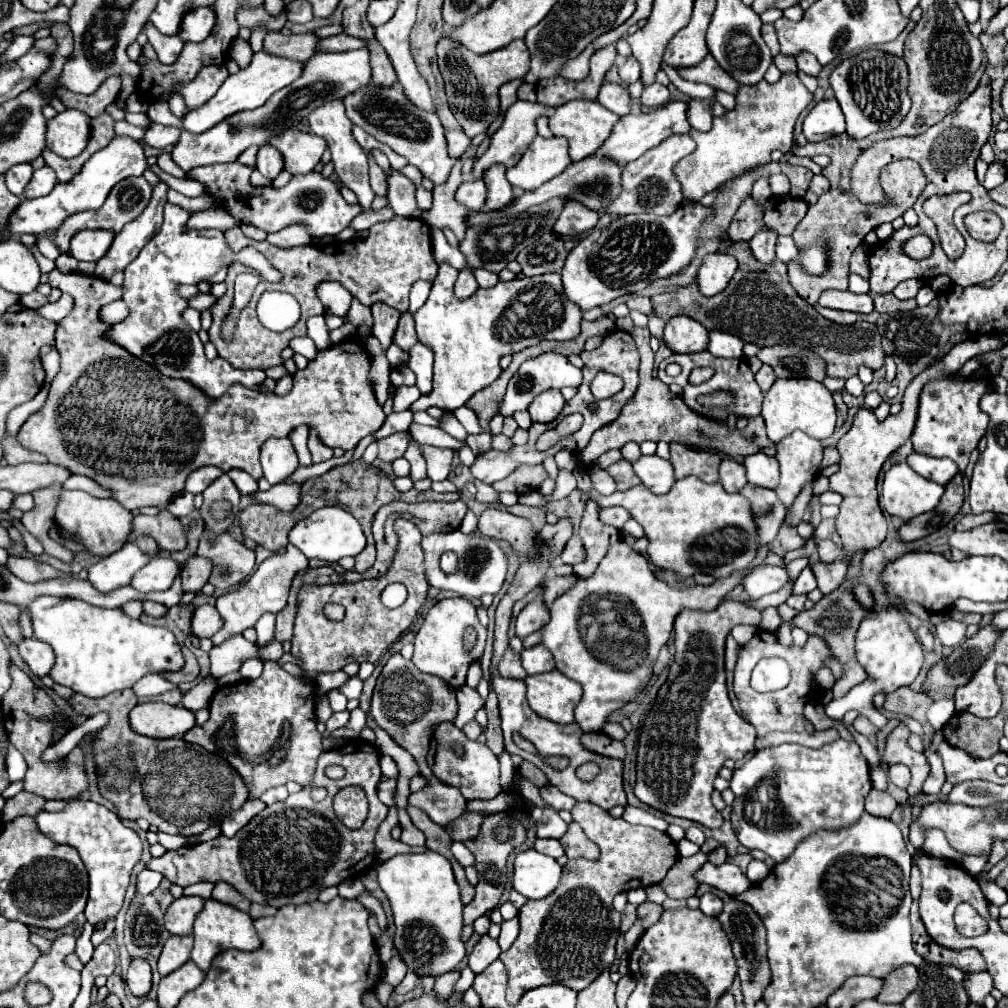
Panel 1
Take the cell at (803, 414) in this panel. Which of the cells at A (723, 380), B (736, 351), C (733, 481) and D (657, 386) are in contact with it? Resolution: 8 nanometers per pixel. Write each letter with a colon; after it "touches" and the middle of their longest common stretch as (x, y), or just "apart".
A: touches (761, 403)
B: apart
C: apart
D: touches (766, 430)

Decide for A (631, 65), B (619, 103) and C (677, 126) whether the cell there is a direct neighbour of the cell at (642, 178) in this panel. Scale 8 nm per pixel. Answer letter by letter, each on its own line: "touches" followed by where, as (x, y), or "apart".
A: apart
B: apart
C: touches (654, 146)

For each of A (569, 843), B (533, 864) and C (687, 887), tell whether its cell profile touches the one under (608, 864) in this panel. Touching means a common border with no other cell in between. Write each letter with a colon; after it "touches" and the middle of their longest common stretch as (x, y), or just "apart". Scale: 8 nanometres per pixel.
A: touches (591, 840)
B: touches (552, 892)
C: touches (669, 869)

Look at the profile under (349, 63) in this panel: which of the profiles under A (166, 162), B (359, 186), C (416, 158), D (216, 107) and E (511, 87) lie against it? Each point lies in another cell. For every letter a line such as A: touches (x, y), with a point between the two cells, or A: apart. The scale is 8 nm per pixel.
A: touches (177, 163)
B: touches (322, 104)
C: touches (357, 89)
D: touches (242, 110)
E: apart

